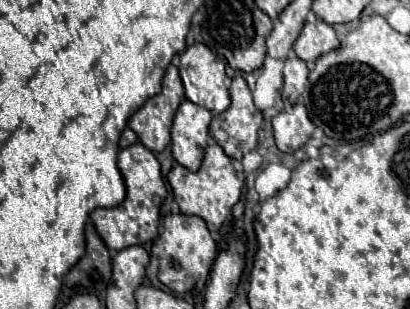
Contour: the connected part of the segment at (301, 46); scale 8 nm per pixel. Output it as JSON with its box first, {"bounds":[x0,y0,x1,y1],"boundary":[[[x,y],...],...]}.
{"bounds":[294,20,340,62],"boundary":[[[316,20],[314,24],[306,22],[298,40],[294,42],[294,54],[304,62],[314,62],[318,56],[336,50],[340,46],[336,32],[324,20]]]}

